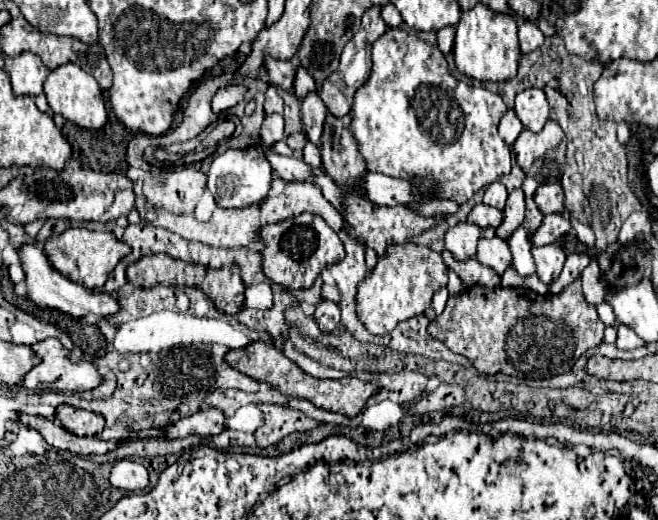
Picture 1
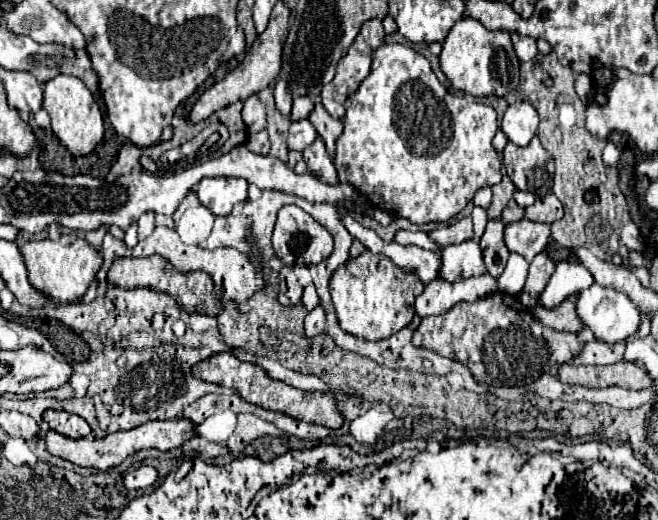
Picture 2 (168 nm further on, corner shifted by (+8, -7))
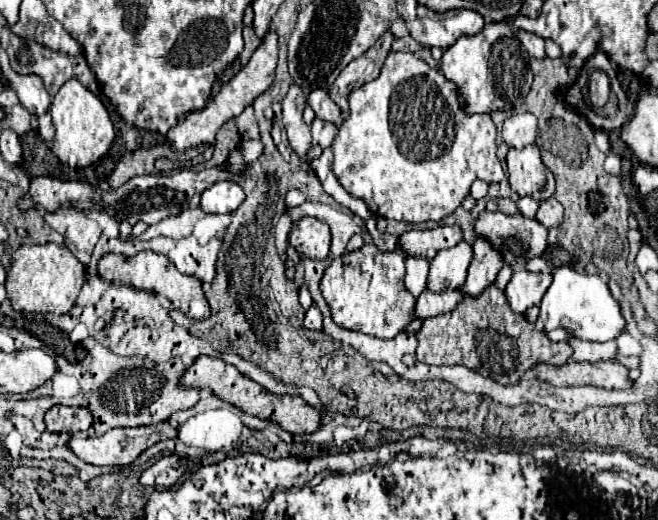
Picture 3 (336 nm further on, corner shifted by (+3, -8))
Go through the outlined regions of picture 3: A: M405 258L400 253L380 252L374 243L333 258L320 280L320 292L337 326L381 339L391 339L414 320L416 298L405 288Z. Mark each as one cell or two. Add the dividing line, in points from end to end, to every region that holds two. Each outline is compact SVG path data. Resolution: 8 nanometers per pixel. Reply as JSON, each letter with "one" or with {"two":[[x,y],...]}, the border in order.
{"A":"one"}

